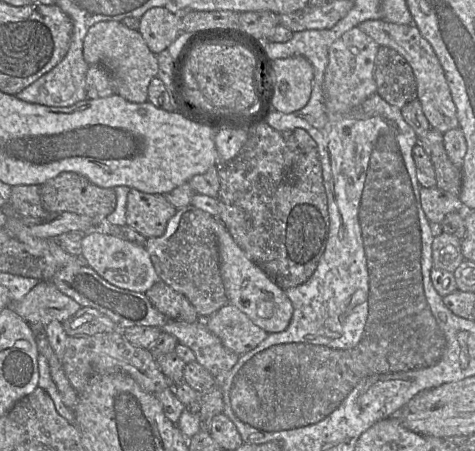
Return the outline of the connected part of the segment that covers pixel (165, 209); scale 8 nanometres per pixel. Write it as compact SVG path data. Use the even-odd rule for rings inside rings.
M130 188L126 205L126 225L145 238L159 237L176 211L177 208L164 195Z

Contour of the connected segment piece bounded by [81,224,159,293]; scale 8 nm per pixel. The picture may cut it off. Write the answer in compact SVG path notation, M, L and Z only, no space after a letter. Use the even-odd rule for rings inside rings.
M105 224L84 233L81 259L106 281L122 289L145 293L159 281L146 248L108 233Z

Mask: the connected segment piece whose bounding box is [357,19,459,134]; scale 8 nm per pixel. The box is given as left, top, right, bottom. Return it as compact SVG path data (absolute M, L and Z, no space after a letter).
M382 19L367 20L359 24L360 30L370 36L379 46L386 46L397 51L410 64L417 82L417 99L430 127L441 134L458 128L456 105L452 99L444 70L430 43L423 38L415 24L402 25L389 23Z

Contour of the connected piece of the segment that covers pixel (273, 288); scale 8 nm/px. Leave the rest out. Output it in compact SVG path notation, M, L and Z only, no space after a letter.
M215 220L215 233L219 249L220 273L228 301L268 334L286 330L294 309L285 290L246 256L220 220Z

